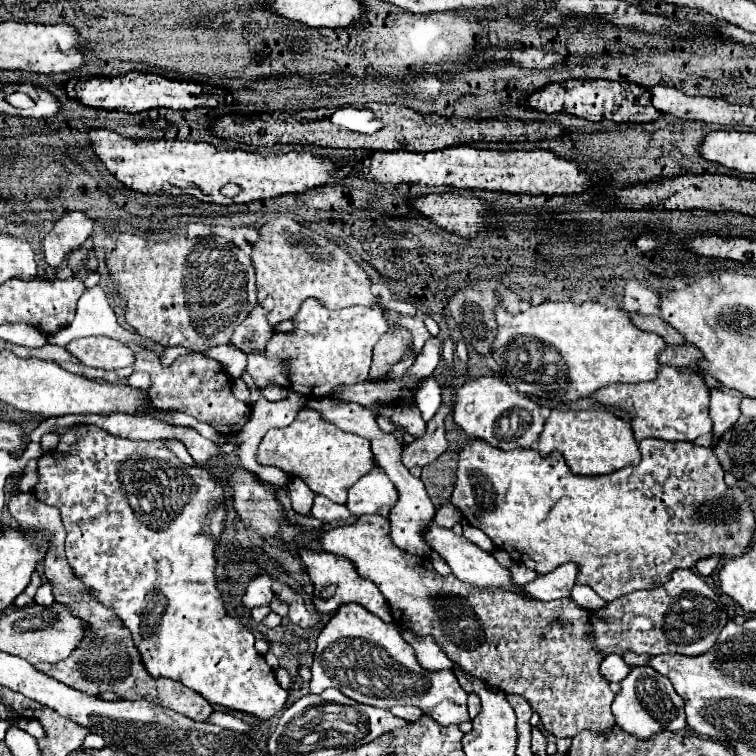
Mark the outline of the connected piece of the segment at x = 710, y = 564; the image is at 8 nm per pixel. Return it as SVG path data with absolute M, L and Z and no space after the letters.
M712 556L712 558L706 558L706 560L698 560L698 564L696 564L696 572L700 574L700 576L712 576L712 572L716 570L716 566L718 566L718 562L720 562L720 558L716 556Z

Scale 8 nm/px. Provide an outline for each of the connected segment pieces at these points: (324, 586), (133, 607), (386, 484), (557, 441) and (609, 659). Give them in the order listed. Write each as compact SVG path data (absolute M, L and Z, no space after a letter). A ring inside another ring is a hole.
M300 548L298 554L300 554L302 562L306 564L306 570L308 570L308 574L314 582L314 606L316 606L318 612L332 614L340 606L354 602L354 604L364 606L368 612L372 612L380 620L392 622L392 612L388 610L388 604L386 604L384 596L380 594L378 586L372 584L372 580L366 580L366 578L358 576L354 564L350 564L348 558L334 556L330 552L316 552L316 550L308 550L308 548Z
M68 426L68 428L56 428L54 432L60 436L60 442L58 442L54 454L40 456L40 460L38 460L38 476L40 478L34 486L34 496L40 502L44 502L48 506L56 506L60 510L62 522L64 522L66 532L68 532L68 536L66 536L68 564L72 566L76 576L80 576L84 586L92 588L92 594L98 598L98 602L116 610L116 614L120 616L124 626L132 632L134 642L140 648L144 666L148 668L150 676L152 678L178 680L184 686L196 690L212 706L224 706L228 710L252 714L258 720L270 720L276 712L280 712L286 706L288 692L278 686L278 682L274 678L274 670L266 664L266 660L262 656L258 662L258 652L254 650L252 632L248 632L248 628L244 624L240 624L234 616L228 616L224 602L222 602L222 596L220 596L220 590L218 590L218 580L214 574L214 568L216 568L214 550L218 546L220 534L224 530L224 518L226 518L226 508L222 508L226 504L226 492L224 492L222 482L206 468L180 464L180 460L166 448L164 440L156 440L156 442L128 440L128 438L112 436L110 432L106 432L98 426ZM160 460L164 460L166 464L176 464L176 466L160 466Z
M376 466L372 472L362 476L350 490L346 508L352 514L376 514L382 506L394 506L398 500L396 486L384 476L384 472Z
M552 410L536 444L540 456L560 452L574 474L602 476L626 466L638 466L640 452L630 424L608 410Z
M610 654L606 656L606 660L600 664L600 670L604 672L604 676L610 680L610 682L620 682L628 676L628 664L618 656L618 654Z

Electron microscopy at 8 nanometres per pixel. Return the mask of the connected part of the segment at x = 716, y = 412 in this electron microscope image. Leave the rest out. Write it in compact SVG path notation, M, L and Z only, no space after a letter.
M714 388L710 398L710 418L714 422L712 430L712 446L736 424L740 418L740 392L732 392L728 388Z

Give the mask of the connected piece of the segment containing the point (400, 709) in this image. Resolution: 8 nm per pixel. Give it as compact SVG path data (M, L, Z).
M394 706L390 712L392 712L394 716L400 716L400 718L406 720L406 722L414 722L416 718L422 716L422 710L420 710L420 708L412 708L412 706Z

